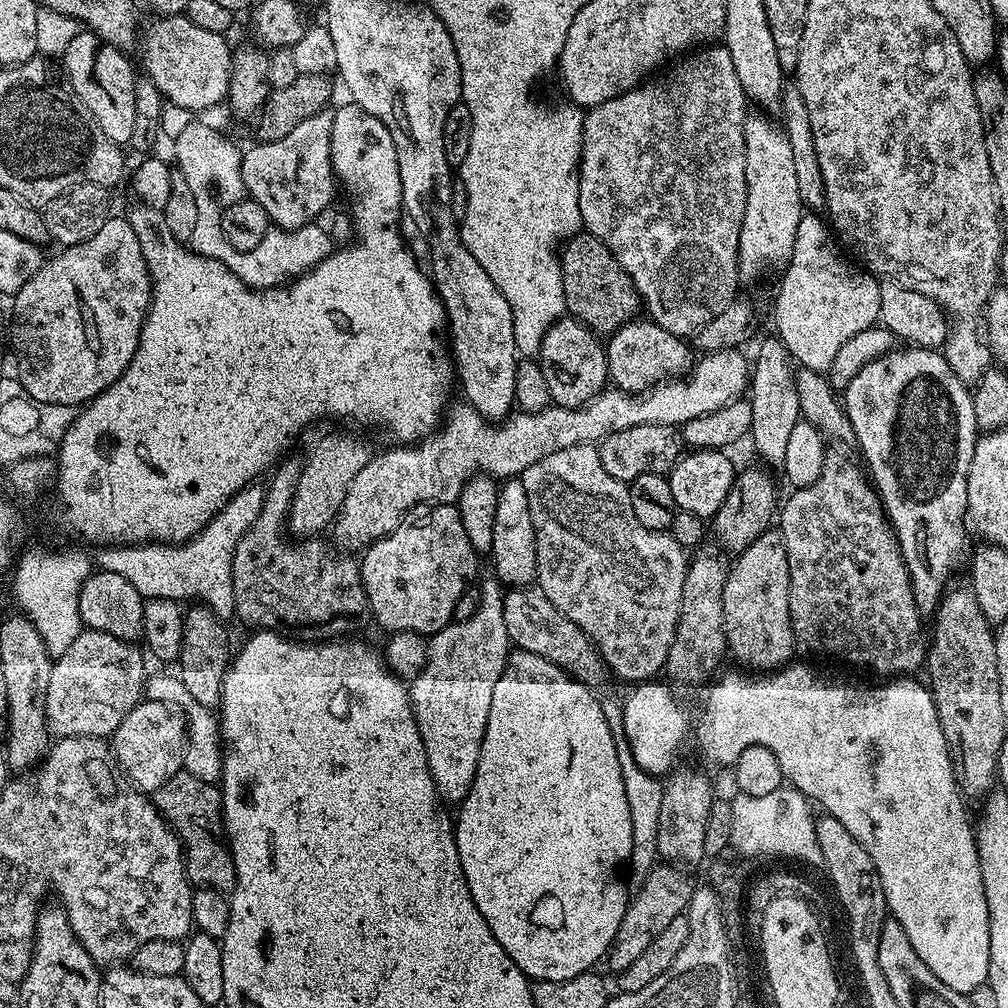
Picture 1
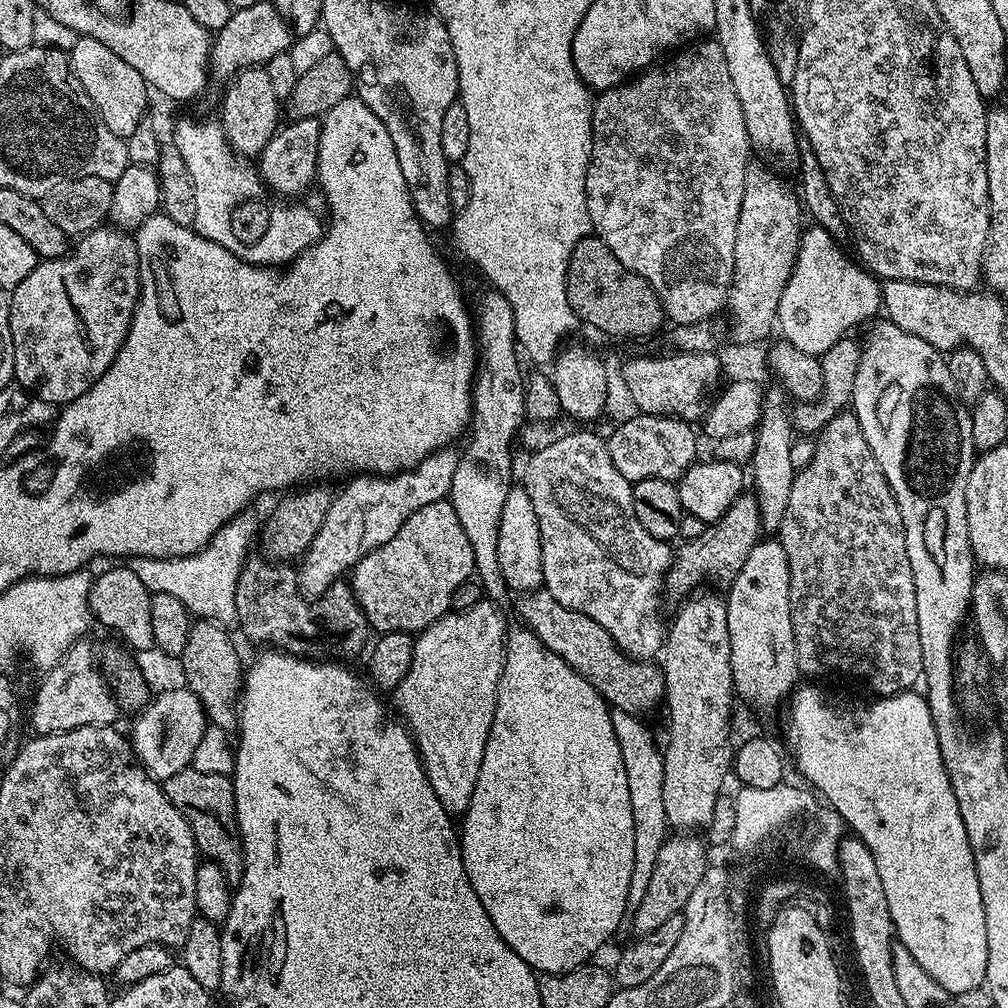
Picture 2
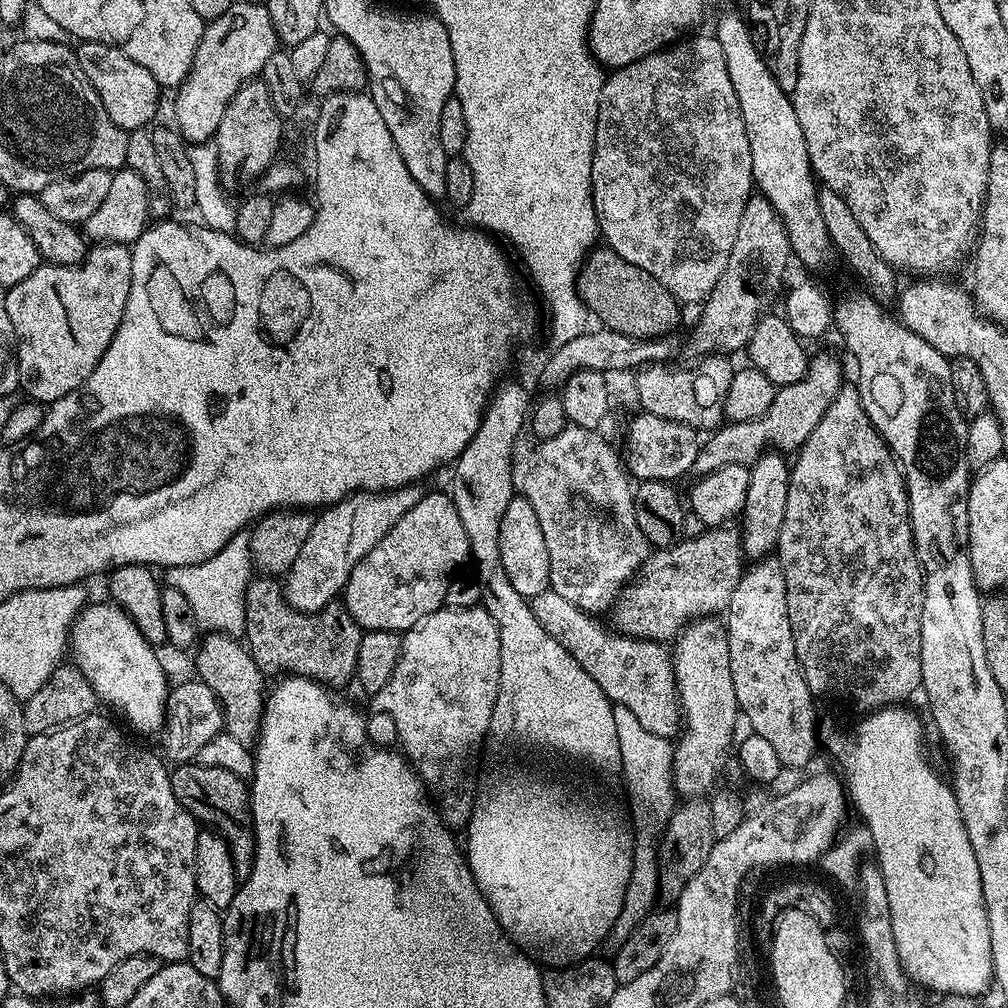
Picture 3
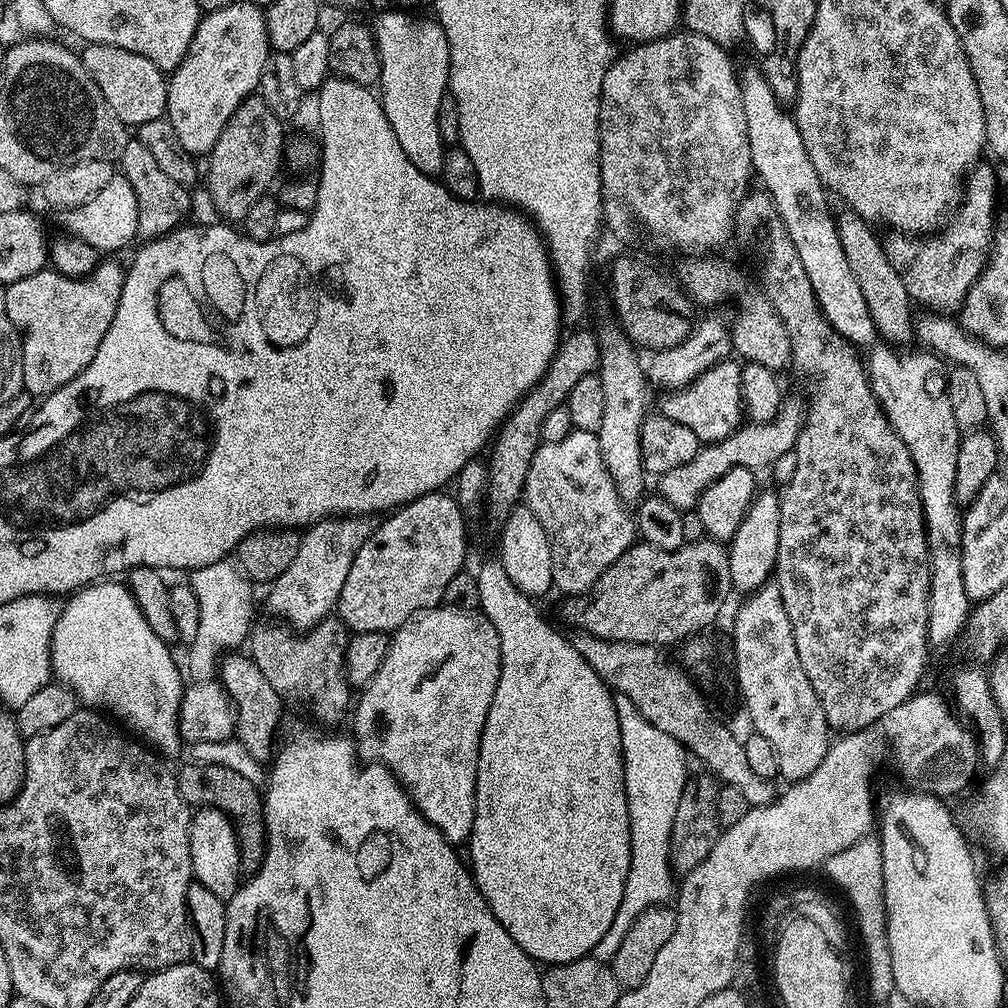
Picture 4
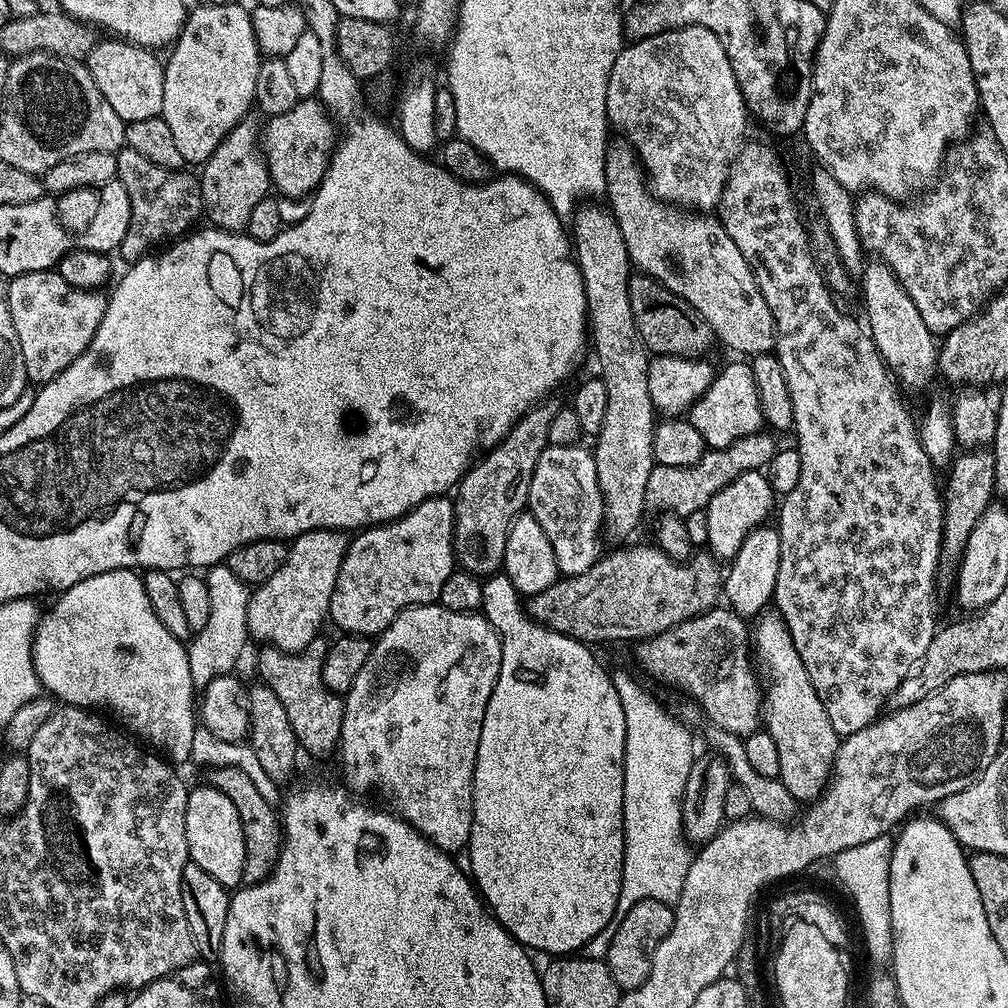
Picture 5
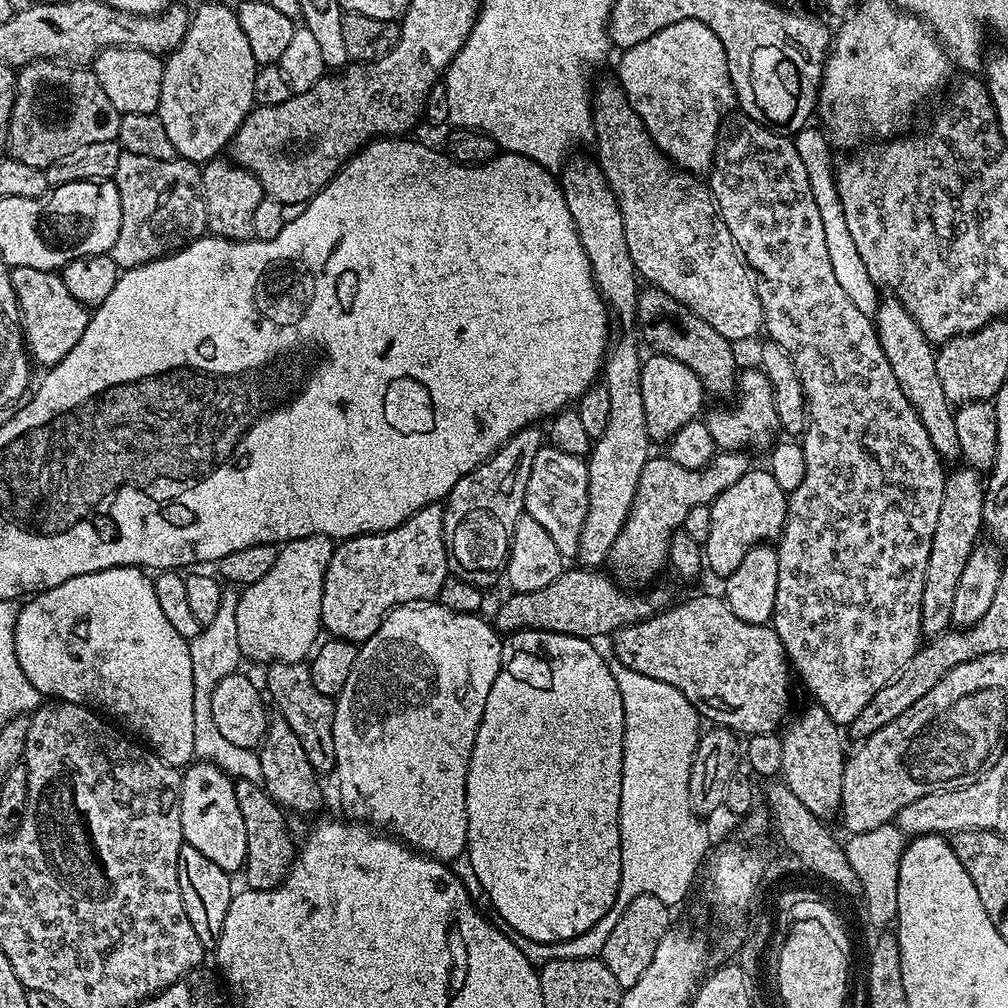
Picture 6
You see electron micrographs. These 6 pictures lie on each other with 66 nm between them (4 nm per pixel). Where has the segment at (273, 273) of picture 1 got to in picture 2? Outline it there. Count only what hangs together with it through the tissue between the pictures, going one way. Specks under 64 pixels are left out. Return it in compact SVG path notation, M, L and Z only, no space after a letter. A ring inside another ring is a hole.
M276 202L271 205L272 221L269 229L258 242L243 246L234 238L234 230L228 232L228 212L198 212L194 213L195 228L202 238L210 238L210 242L218 242L226 250L238 253L241 260L257 266L287 266L292 259L301 256L307 248L314 246L322 235L322 220L315 216L304 202Z

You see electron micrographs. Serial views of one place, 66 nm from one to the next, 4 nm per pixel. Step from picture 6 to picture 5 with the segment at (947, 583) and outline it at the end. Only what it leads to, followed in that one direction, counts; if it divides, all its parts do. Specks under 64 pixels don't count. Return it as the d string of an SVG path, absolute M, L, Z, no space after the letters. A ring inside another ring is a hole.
M987 447L973 448L964 450L953 459L952 463L947 465L948 481L943 481L942 495L944 498L944 533L942 534L942 546L940 547L940 567L948 574L955 573L960 567L960 560L966 550L966 542L970 542L970 530L982 518L989 505L994 502L994 493L996 490L996 454Z

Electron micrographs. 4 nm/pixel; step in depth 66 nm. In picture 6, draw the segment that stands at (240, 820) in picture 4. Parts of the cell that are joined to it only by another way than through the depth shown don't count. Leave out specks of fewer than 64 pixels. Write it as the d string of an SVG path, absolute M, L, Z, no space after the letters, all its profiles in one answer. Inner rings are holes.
M236 780L235 797L238 798L238 810L242 810L246 822L247 887L257 892L264 892L268 888L277 888L288 876L294 859L292 836L288 833L287 818L289 819L289 817L286 815L285 809L281 808L275 798L264 788L263 783L255 784L245 780Z

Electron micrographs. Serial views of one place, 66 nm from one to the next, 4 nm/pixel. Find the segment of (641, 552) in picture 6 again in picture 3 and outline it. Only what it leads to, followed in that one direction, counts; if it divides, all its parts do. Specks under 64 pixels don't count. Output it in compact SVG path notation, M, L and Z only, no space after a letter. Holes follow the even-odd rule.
M820 352L817 356L815 353L808 361L808 370L808 375L802 377L798 382L782 384L777 387L774 402L770 402L770 410L766 410L766 414L762 414L758 418L750 418L746 422L721 423L720 427L709 435L712 437L701 443L698 458L694 458L692 472L697 477L702 477L714 470L722 470L722 466L734 466L735 464L750 466L765 450L771 448L781 454L799 452L806 442L806 438L810 438L810 434L814 434L814 426L818 426L818 422L822 422L822 414L826 414L830 402L834 402L834 398L846 384L844 368L840 365L839 358L832 352Z

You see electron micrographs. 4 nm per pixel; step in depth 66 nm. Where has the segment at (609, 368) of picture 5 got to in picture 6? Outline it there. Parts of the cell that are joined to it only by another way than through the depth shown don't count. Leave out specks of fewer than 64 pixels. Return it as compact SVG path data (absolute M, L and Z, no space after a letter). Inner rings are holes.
M574 160L563 169L565 172L564 176L562 175L568 209L582 238L588 261L592 263L592 275L596 278L603 299L615 311L616 308L620 311L622 323L631 325L636 315L638 273L630 258L630 246L626 246L626 226L622 226L622 210L618 206L618 198L609 188L599 163ZM632 340L611 345L602 372L602 384L610 390L610 423L606 434L595 441L587 457L590 502L586 522L580 535L578 560L585 568L599 569L607 561L610 550L626 522L636 497L639 479L650 459L650 441L646 428L646 410L642 404L640 365L642 355Z

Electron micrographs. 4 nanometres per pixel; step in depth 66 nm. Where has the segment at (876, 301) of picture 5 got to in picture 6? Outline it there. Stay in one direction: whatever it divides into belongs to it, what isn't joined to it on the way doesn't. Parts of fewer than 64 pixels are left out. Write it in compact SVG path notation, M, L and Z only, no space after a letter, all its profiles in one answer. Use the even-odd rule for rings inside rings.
M891 294L881 299L874 323L880 345L886 354L886 362L890 362L890 370L894 370L894 378L898 378L898 386L902 386L902 394L906 394L922 426L926 426L926 434L930 434L930 442L934 450L939 452L941 460L945 462L959 461L961 454L956 417L953 405L948 403L946 394L942 390L942 382L938 382L937 349L928 341L926 334L922 334L922 328L918 326L918 322L914 322L906 306L902 306L902 302Z

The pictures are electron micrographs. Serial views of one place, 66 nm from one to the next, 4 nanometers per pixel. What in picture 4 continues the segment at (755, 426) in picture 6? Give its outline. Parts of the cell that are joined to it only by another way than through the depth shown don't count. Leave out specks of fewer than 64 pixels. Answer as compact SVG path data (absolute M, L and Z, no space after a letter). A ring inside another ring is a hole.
M739 359L720 360L710 370L703 372L698 379L690 382L684 388L668 390L660 400L659 415L674 418L674 422L682 422L700 439L701 445L713 444L740 427L745 419L744 399L742 398L742 364Z

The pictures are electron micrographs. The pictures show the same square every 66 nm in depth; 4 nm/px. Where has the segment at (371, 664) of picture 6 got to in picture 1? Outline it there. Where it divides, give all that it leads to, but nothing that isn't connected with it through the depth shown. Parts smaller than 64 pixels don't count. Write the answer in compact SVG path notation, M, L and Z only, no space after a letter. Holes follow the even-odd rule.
M490 568L485 569L485 574L483 571L480 582L482 587L478 610L474 610L470 618L456 620L440 632L432 633L428 640L426 666L410 681L412 712L416 716L420 737L426 746L428 773L434 778L441 797L448 802L464 801L474 782L482 738L486 734L486 722L490 718L490 698L494 698L494 682L498 682L504 663L510 655L510 641L504 617L504 585Z

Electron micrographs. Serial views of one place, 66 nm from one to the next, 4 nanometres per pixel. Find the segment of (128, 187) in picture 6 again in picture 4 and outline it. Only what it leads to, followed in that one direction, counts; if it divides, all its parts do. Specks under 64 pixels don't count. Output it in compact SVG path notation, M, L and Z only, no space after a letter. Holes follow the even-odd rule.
M129 138L126 142L126 150L122 150L118 161L118 172L134 186L134 196L138 198L138 230L137 237L141 241L157 240L159 236L165 236L168 232L173 232L176 228L185 223L188 211L192 208L192 200L189 189L183 188L178 182L164 173L154 162L150 150L142 146L138 138Z

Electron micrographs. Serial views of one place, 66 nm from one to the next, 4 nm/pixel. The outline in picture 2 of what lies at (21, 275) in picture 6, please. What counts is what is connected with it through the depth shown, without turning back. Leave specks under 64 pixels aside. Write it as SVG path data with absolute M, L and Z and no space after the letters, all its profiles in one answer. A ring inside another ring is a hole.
M101 226L92 229L91 232L85 232L79 237L80 244L71 249L67 256L54 258L53 260L40 260L36 268L14 289L11 289L8 309L10 310L10 334L14 342L14 380L19 387L29 391L32 395L37 396L42 402L53 406L63 406L74 402L82 394L94 386L106 374L106 370L114 362L118 350L128 333L128 327L132 321L132 315L136 309L136 303L140 297L140 267L138 266L138 250L136 249L135 239L127 231L121 230L115 226Z

